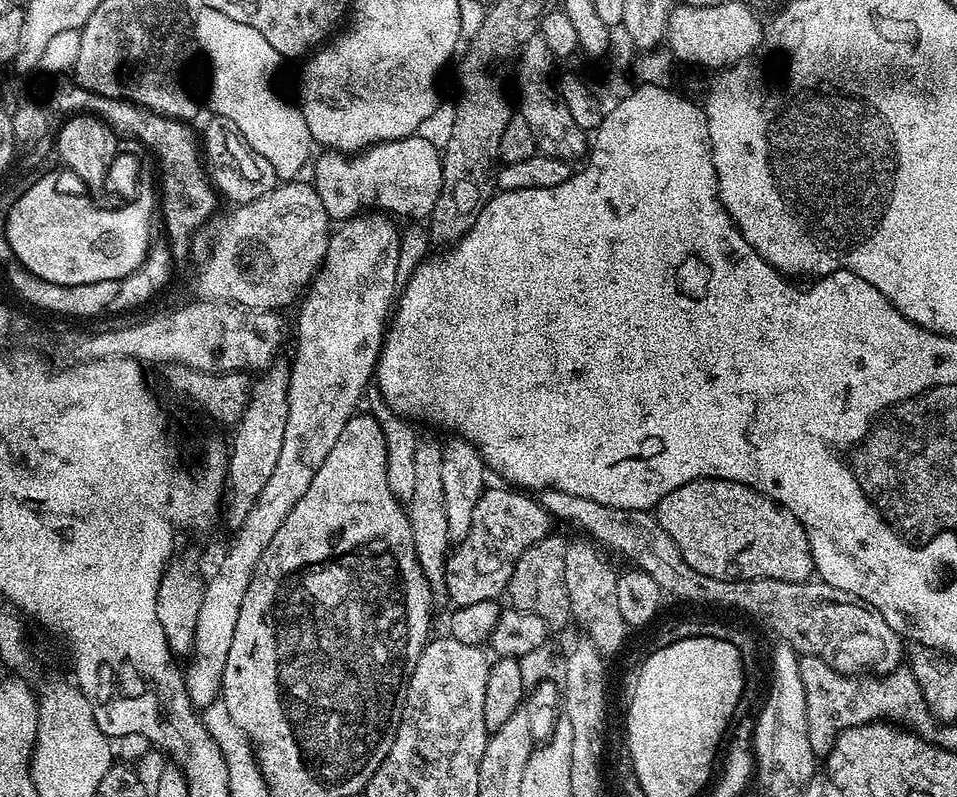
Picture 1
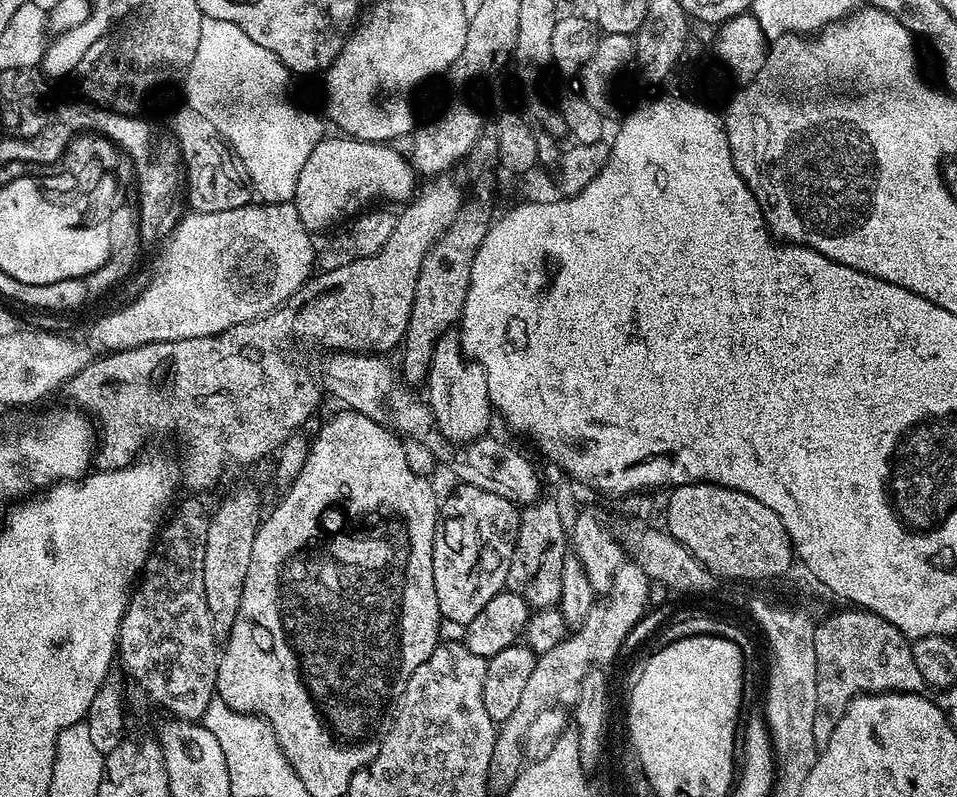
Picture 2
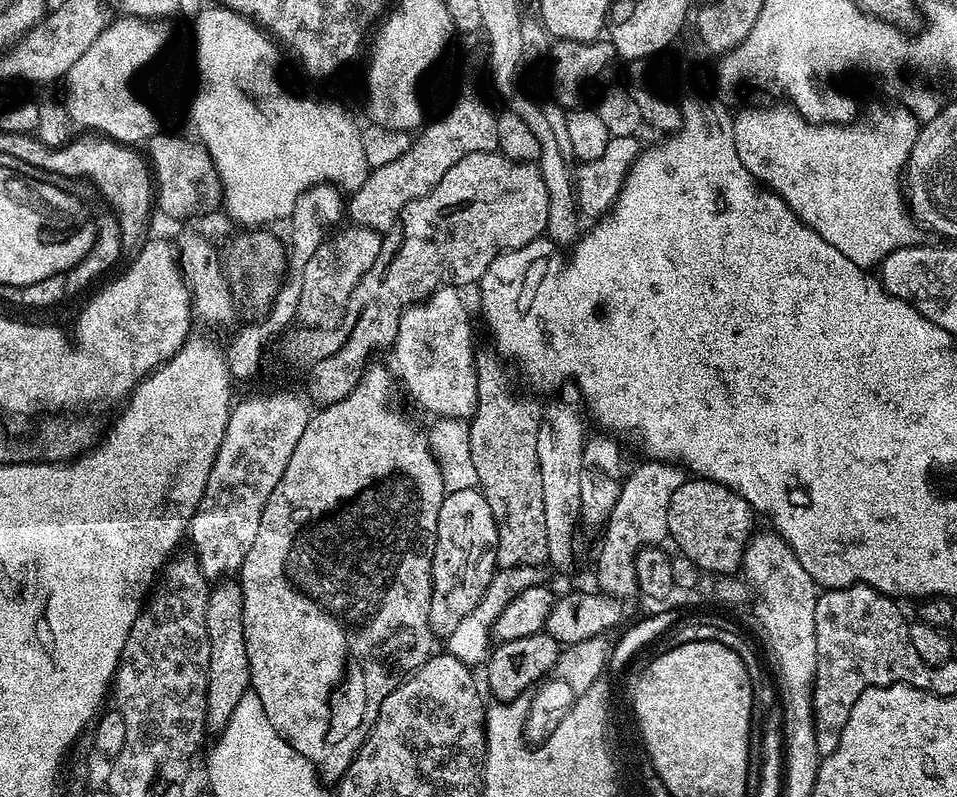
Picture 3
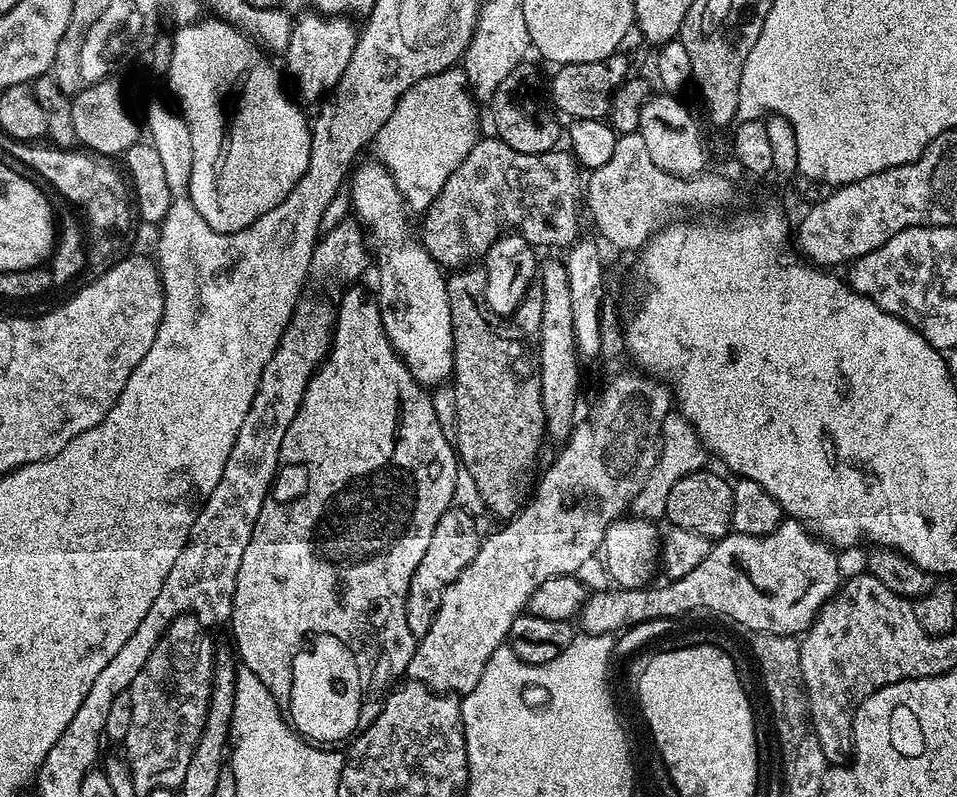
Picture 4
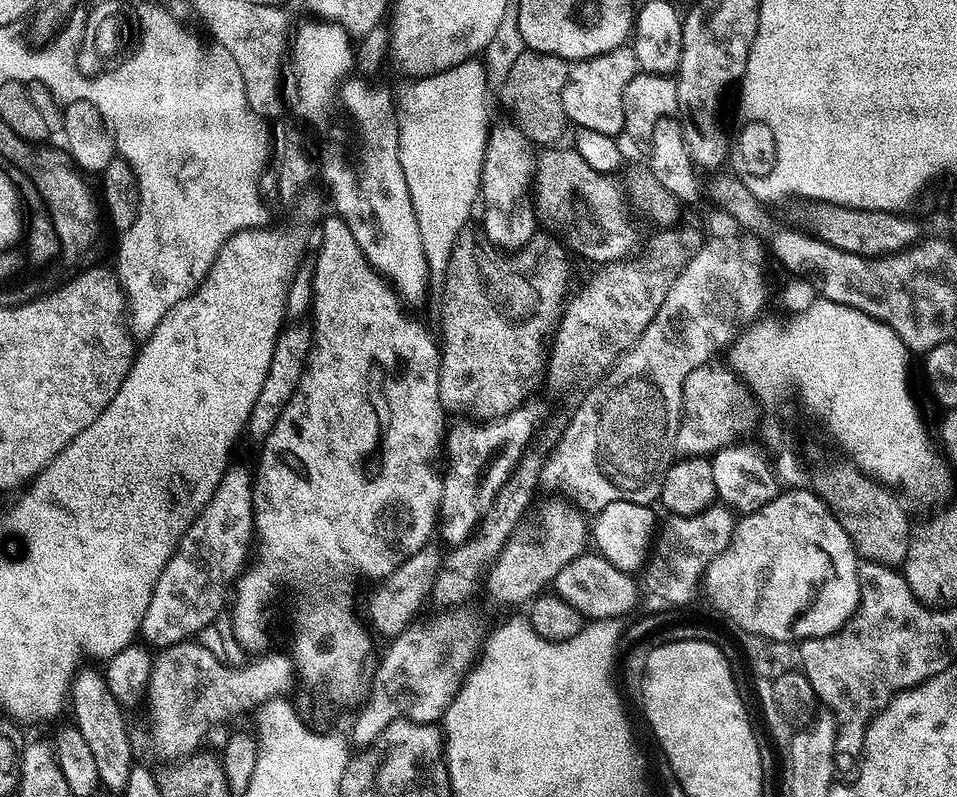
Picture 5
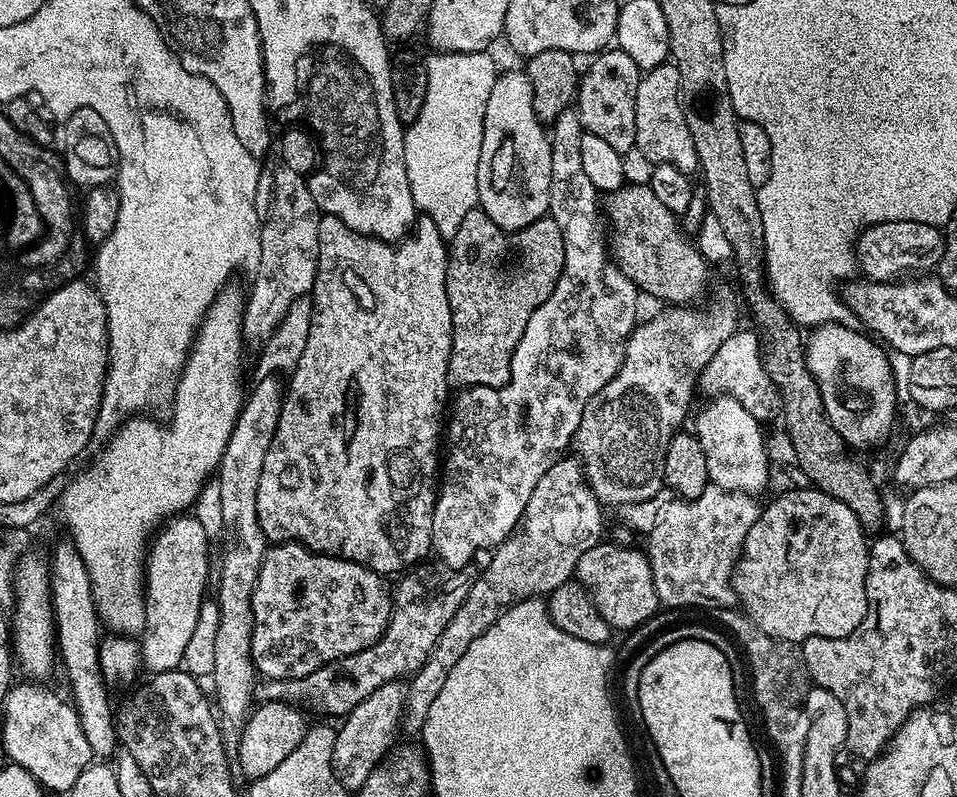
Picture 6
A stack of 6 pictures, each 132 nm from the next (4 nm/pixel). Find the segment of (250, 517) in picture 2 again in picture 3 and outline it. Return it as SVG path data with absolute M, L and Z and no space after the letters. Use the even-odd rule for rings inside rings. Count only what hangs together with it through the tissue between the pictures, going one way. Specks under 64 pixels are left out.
M228 578L217 583L208 593L206 606L206 638L210 638L210 666L206 678L207 731L219 734L230 722L242 694L250 690L250 658L246 654L246 626L244 625L244 599L239 583Z

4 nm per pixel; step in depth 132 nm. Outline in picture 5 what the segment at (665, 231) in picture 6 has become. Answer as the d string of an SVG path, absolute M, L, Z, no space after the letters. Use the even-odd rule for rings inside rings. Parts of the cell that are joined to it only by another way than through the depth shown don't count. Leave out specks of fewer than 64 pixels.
M548 146L534 160L534 212L569 253L578 252L582 259L593 260L593 265L623 260L637 247L636 232L624 213L626 198L621 187L607 172L599 172L588 165L575 147Z

